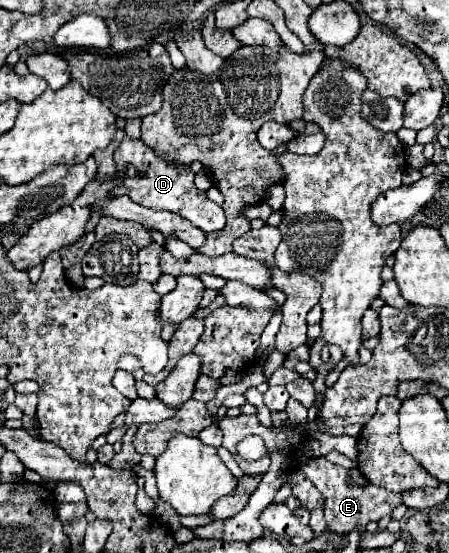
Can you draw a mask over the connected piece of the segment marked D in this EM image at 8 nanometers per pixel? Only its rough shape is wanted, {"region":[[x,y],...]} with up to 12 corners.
{"region":[[128,135],[114,153],[114,197],[172,211],[206,233],[226,225],[222,207],[196,189],[190,167]]}

